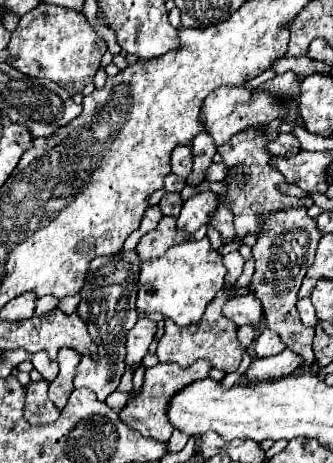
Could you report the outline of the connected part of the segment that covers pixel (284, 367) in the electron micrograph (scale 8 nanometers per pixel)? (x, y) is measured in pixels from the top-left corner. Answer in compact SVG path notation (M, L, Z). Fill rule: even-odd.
M285 349L277 357L265 357L265 359L255 359L249 369L245 371L245 381L269 381L277 377L291 375L299 367L303 367L305 361L291 349Z

